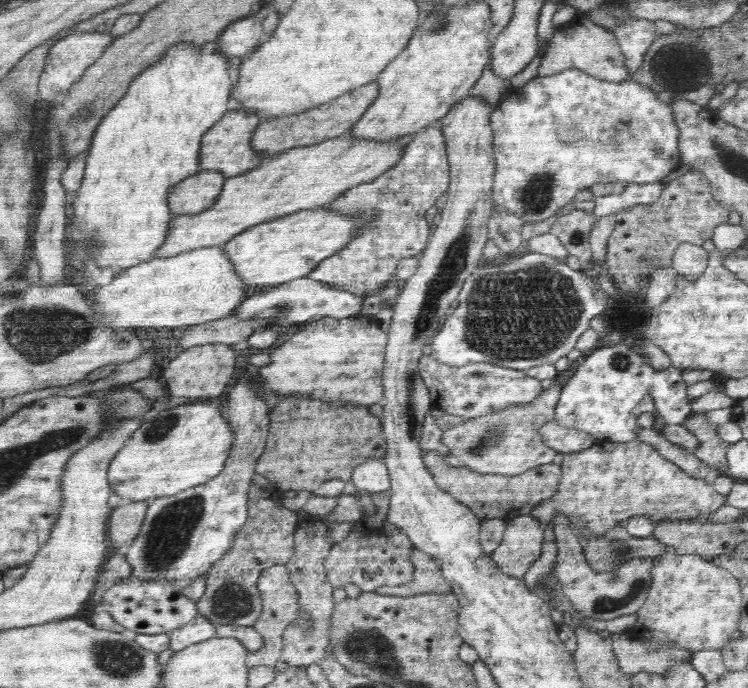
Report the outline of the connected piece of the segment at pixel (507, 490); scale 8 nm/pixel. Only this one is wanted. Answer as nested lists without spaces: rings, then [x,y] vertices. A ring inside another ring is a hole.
[[[436,451],[424,452],[423,462],[433,476],[435,484],[451,494],[458,502],[464,504],[478,517],[480,522],[494,518],[508,521],[515,517],[529,515],[540,502],[556,496],[563,471],[560,465],[544,464],[517,476],[484,474],[472,472],[462,467],[450,467],[444,462],[444,456]]]

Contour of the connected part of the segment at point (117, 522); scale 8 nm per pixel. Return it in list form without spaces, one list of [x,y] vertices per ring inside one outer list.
[[[152,500],[141,502],[123,502],[111,512],[107,529],[108,546],[119,551],[129,546],[138,536]]]

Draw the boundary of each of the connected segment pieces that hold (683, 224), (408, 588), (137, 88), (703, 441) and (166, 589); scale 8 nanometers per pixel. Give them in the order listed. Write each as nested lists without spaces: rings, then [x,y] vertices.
[[[688,170],[676,180],[665,185],[660,198],[652,204],[632,206],[630,210],[622,210],[615,213],[615,227],[606,243],[607,260],[605,272],[611,276],[615,288],[622,292],[638,292],[645,289],[644,282],[656,268],[668,268],[672,266],[676,248],[682,243],[690,243],[702,247],[707,240],[711,240],[713,230],[720,224],[728,222],[729,210],[726,210],[711,193],[708,179],[697,170]]]
[[[414,548],[410,553],[410,562],[414,565],[414,578],[404,586],[381,586],[374,590],[377,594],[399,597],[413,597],[419,594],[448,594],[452,586],[442,577],[440,565],[433,556]]]
[[[184,41],[173,44],[167,48],[167,51],[150,66],[147,66],[140,74],[137,74],[130,82],[128,86],[128,92],[124,94],[124,98],[120,100],[104,116],[101,118],[100,124],[97,126],[95,133],[93,134],[91,145],[89,146],[88,156],[85,162],[84,176],[80,185],[80,188],[76,190],[75,200],[73,202],[74,213],[72,218],[72,224],[70,226],[69,236],[72,240],[78,240],[78,248],[84,248],[84,242],[86,244],[96,244],[96,248],[92,252],[84,252],[84,257],[90,258],[94,256],[94,260],[86,260],[86,262],[94,262],[98,268],[114,268],[114,270],[124,270],[124,268],[130,268],[130,266],[137,265],[138,262],[146,262],[146,260],[152,259],[152,252],[156,248],[160,248],[162,243],[168,240],[168,227],[169,222],[175,215],[169,209],[167,203],[167,194],[172,186],[182,182],[185,178],[192,176],[199,172],[199,150],[201,145],[201,138],[204,133],[212,128],[223,116],[226,114],[231,98],[231,90],[233,87],[232,79],[228,75],[228,66],[226,65],[226,56],[220,52],[213,52],[211,48],[196,47],[190,45]]]
[[[694,412],[681,425],[692,432],[700,443],[693,456],[708,465],[716,474],[723,474],[727,468],[727,453],[731,444],[719,438],[718,427],[704,413]]]
[[[132,576],[116,582],[104,592],[100,606],[96,606],[91,612],[100,611],[110,613],[119,625],[137,634],[169,633],[188,624],[197,616],[195,602],[183,595],[183,588],[180,585],[162,581],[144,581]]]

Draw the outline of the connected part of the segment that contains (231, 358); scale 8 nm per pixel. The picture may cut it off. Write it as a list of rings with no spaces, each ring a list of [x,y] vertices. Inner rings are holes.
[[[216,343],[193,346],[178,353],[164,369],[168,392],[172,396],[184,396],[192,400],[219,397],[228,386],[228,380],[232,378],[239,352],[239,347]]]

